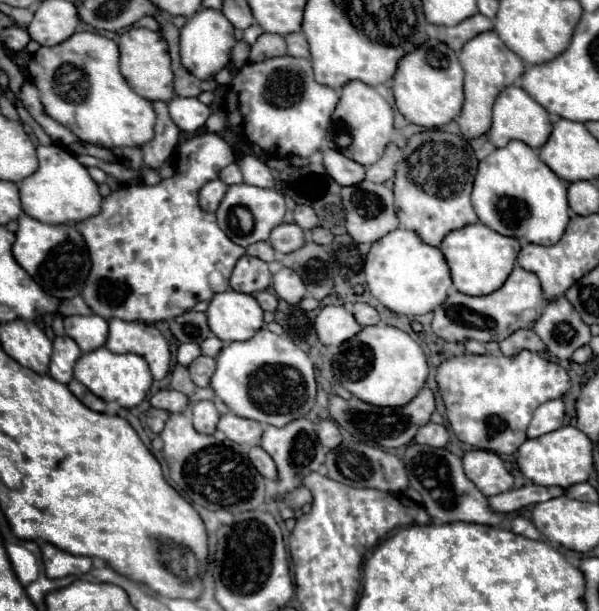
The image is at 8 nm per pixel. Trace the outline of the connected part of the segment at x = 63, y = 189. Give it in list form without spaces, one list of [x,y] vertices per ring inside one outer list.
[[[37,146],[39,168],[19,184],[21,208],[31,218],[45,224],[75,224],[101,210],[101,194],[87,168],[61,146]]]

